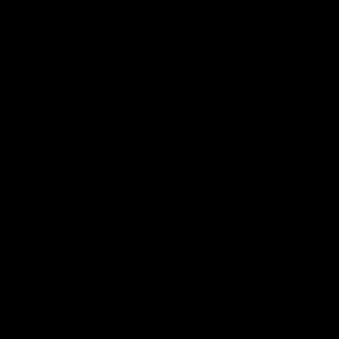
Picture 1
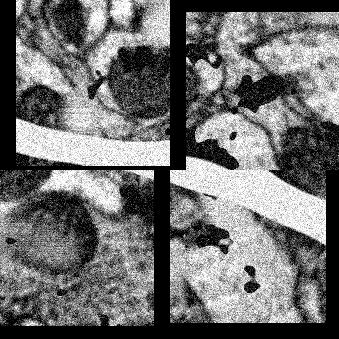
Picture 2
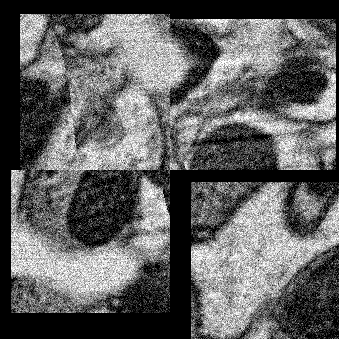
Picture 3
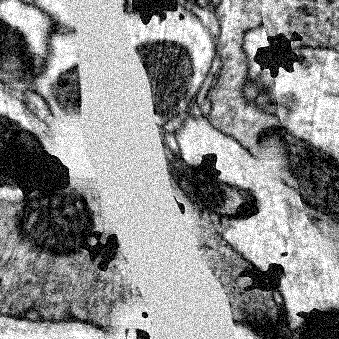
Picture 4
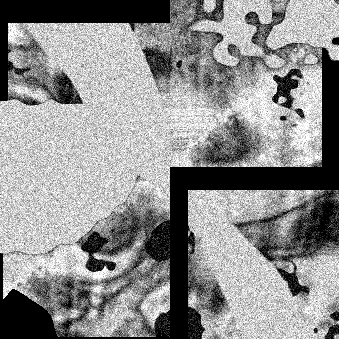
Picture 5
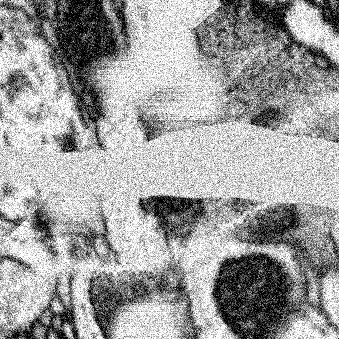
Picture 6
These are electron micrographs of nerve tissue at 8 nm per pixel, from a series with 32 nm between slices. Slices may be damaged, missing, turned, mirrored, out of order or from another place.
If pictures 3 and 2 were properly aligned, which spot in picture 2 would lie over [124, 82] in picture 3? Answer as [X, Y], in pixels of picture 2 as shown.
[250, 58]

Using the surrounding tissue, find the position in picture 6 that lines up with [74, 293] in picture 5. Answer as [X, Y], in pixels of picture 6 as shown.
[67, 328]

